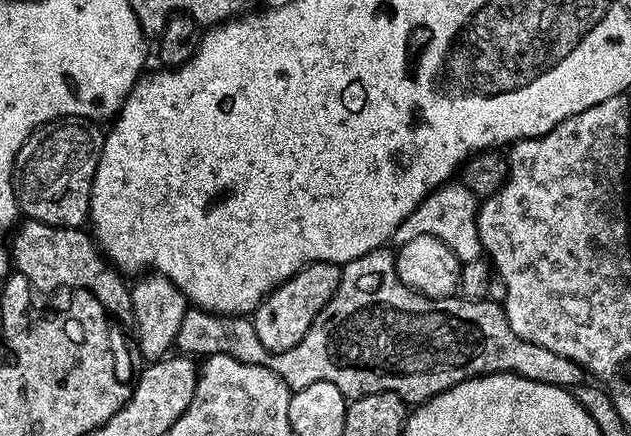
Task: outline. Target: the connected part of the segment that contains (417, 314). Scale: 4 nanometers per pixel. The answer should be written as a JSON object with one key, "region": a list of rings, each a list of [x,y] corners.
{"region":[[[379,249],[372,253],[364,253],[364,257],[356,257],[351,263],[345,264],[342,267],[340,285],[336,289],[336,293],[328,301],[328,305],[324,305],[324,309],[320,309],[320,313],[312,321],[308,333],[304,333],[300,345],[292,345],[292,349],[288,349],[284,353],[269,351],[264,349],[264,345],[260,345],[260,337],[256,337],[253,318],[240,317],[240,327],[238,327],[236,321],[239,316],[218,315],[214,318],[214,321],[218,321],[218,327],[220,327],[220,321],[224,321],[224,331],[228,331],[228,337],[226,337],[226,333],[224,333],[224,337],[220,337],[220,333],[218,333],[218,345],[214,345],[218,349],[210,349],[208,347],[208,355],[227,355],[228,357],[236,357],[236,361],[244,361],[248,365],[260,365],[261,367],[272,369],[272,373],[276,373],[276,377],[280,377],[290,386],[291,392],[304,389],[316,381],[328,381],[336,389],[340,389],[340,393],[350,401],[362,398],[368,394],[394,393],[398,394],[407,405],[421,405],[428,402],[432,397],[452,389],[452,385],[460,385],[466,379],[474,379],[478,375],[495,375],[505,371],[510,371],[512,374],[519,375],[520,377],[528,377],[532,381],[540,381],[544,385],[556,385],[557,387],[565,387],[567,389],[573,389],[583,382],[584,375],[582,374],[584,374],[584,368],[581,363],[573,363],[568,357],[560,357],[556,353],[552,353],[552,349],[548,349],[545,346],[532,345],[528,341],[516,337],[516,333],[512,333],[512,325],[508,325],[506,309],[501,302],[490,303],[491,300],[489,298],[481,299],[480,301],[468,301],[461,297],[430,299],[427,295],[421,295],[419,291],[412,291],[409,287],[404,286],[398,274],[394,272],[394,257],[395,252],[393,250]]]}

